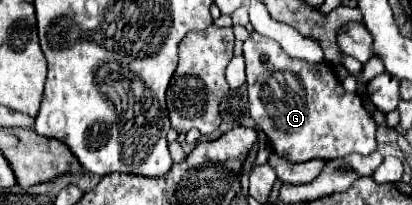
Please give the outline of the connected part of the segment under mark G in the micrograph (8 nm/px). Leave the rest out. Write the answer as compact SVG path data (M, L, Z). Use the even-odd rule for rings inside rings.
M257 32L243 44L247 66L249 112L265 132L273 152L291 160L307 162L313 158L343 158L347 154L371 154L377 146L375 120L365 112L359 94L347 92L335 78L329 64L311 64L291 58L283 48Z

